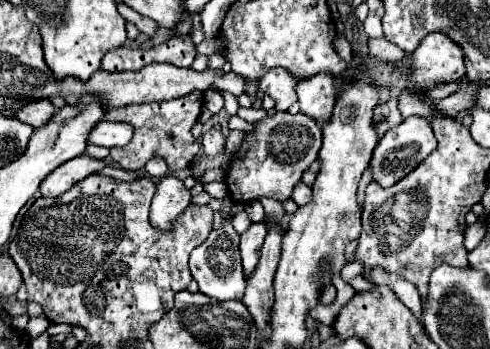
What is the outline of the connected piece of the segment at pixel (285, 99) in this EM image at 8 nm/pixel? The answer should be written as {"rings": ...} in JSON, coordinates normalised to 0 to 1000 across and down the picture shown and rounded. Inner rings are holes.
{"rings":[[[561,192],[553,203],[545,203],[545,215],[529,232],[529,261],[553,272],[561,284],[561,312],[565,318],[586,318],[602,289],[602,244],[610,238],[610,226],[602,226],[590,203]]]}

